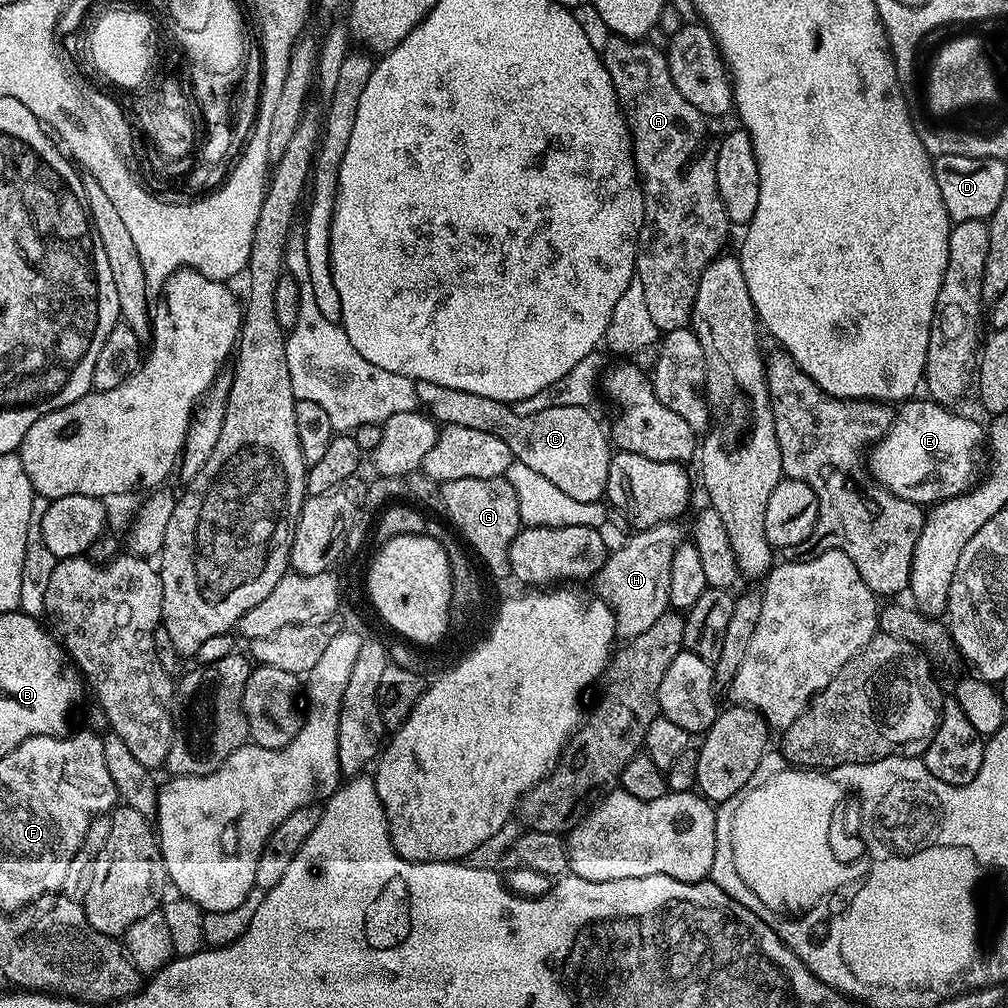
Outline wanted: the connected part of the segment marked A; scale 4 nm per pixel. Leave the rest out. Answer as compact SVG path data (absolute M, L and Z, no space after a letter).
M612 36L606 42L602 55L614 82L620 111L632 135L636 172L644 191L644 225L640 231L640 247L636 249L635 279L642 282L642 294L646 294L646 307L650 309L650 319L654 321L657 333L663 334L689 327L698 282L710 262L725 251L730 221L718 194L718 174L714 174L717 141L708 140L705 116L690 106L690 102L682 98L678 86L674 86L667 55L648 43L652 42Z

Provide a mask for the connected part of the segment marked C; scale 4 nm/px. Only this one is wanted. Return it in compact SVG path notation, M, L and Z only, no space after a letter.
M417 380L415 393L418 394L419 405L439 425L448 427L450 425L469 427L470 430L485 431L501 438L511 450L513 459L530 470L537 471L542 477L547 478L565 491L570 498L578 502L599 503L604 497L608 482L608 471L612 458L612 444L603 430L599 420L591 413L592 410L580 406L556 406L547 407L537 414L520 415L513 405L508 405L500 399L483 397L480 394L467 393L466 390L455 390L448 386L435 385L434 382Z

